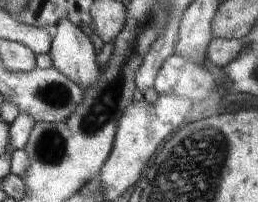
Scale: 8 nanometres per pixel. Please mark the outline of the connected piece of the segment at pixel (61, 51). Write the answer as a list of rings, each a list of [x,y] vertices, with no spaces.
[[[60,21],[55,29],[49,51],[53,59],[51,68],[55,67],[82,89],[91,87],[102,70],[91,39],[71,21]]]

